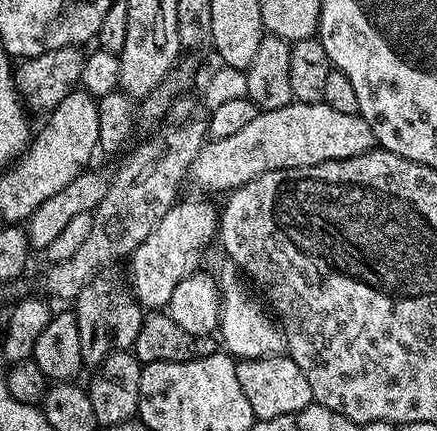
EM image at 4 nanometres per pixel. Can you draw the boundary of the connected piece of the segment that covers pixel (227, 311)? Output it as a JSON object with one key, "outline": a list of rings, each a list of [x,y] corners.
{"outline":[[[233,268],[230,269],[224,270],[216,277],[218,291],[222,294],[217,332],[222,333],[220,341],[225,352],[243,361],[265,361],[267,357],[279,356],[286,348],[286,339],[282,336],[281,328],[276,324],[275,318],[264,308],[263,302],[252,292],[251,286]]]}

